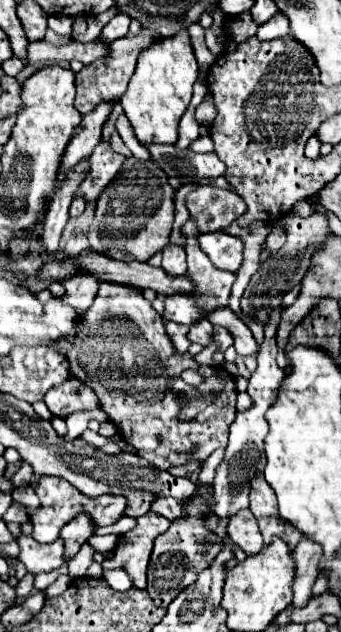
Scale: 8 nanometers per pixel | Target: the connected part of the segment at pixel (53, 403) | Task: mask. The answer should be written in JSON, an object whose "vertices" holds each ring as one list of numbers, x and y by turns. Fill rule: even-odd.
{"vertices":[[69,376,67,382,57,386,57,390,51,388,51,392,47,392,45,404,49,406,53,416,65,418,67,414,73,414,77,410,95,410,95,408,99,408,101,402,99,402,97,394,93,392,93,388,89,388,87,384,83,384,77,378]]}

